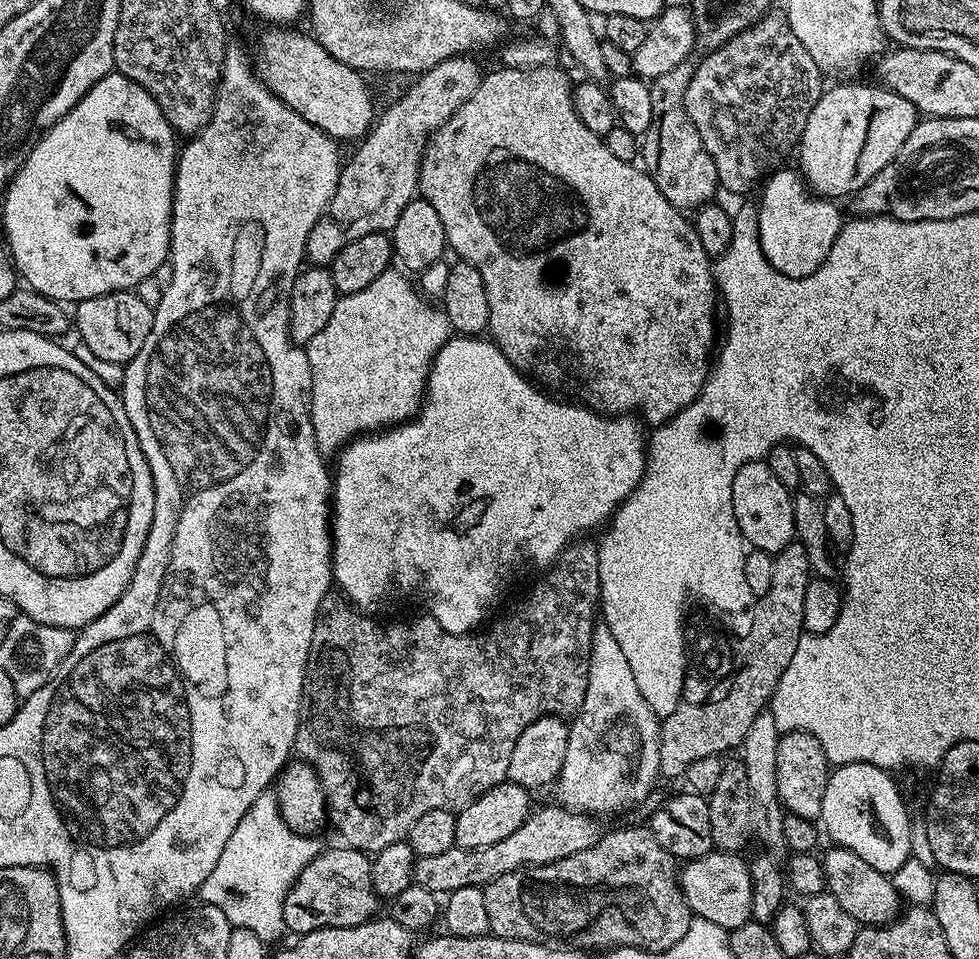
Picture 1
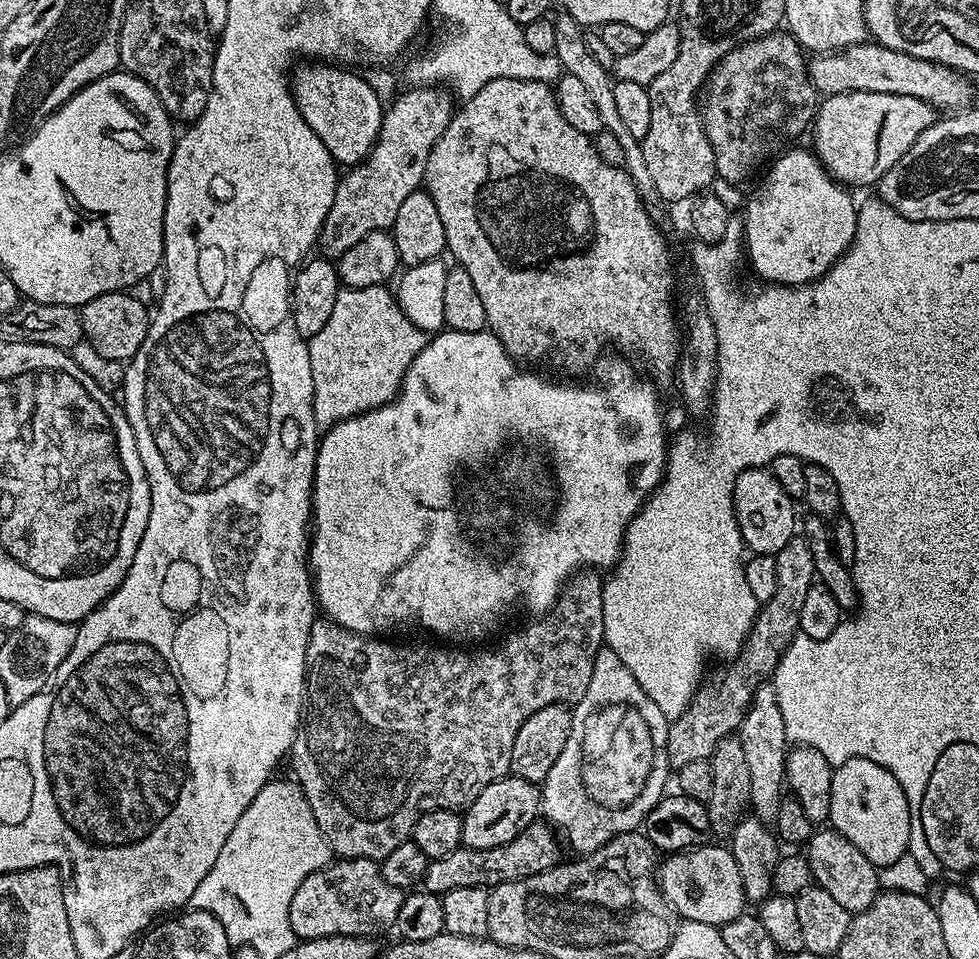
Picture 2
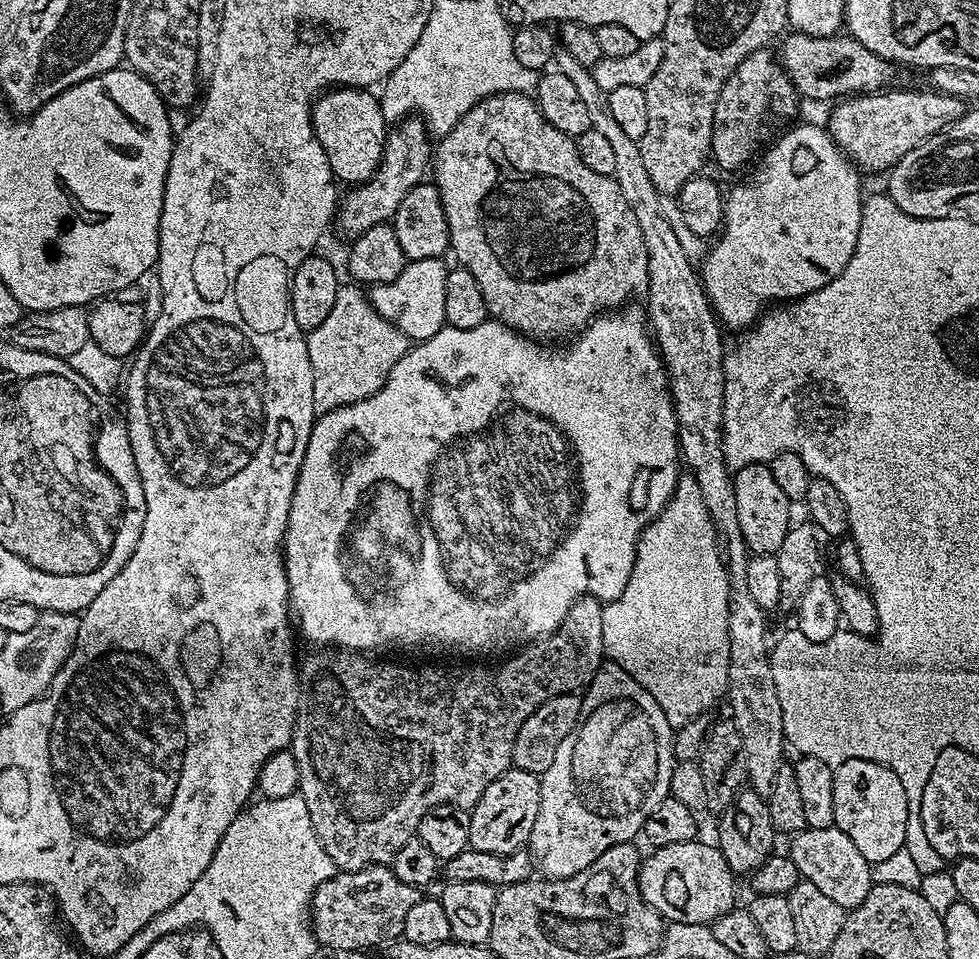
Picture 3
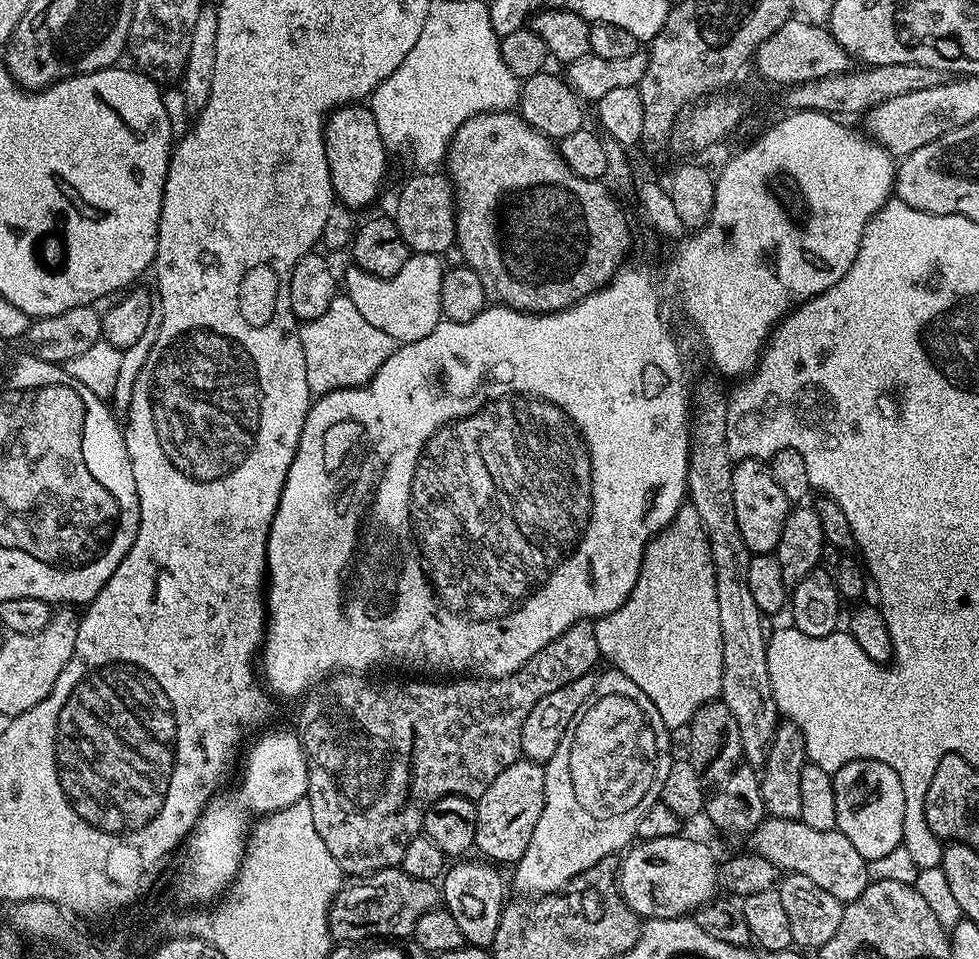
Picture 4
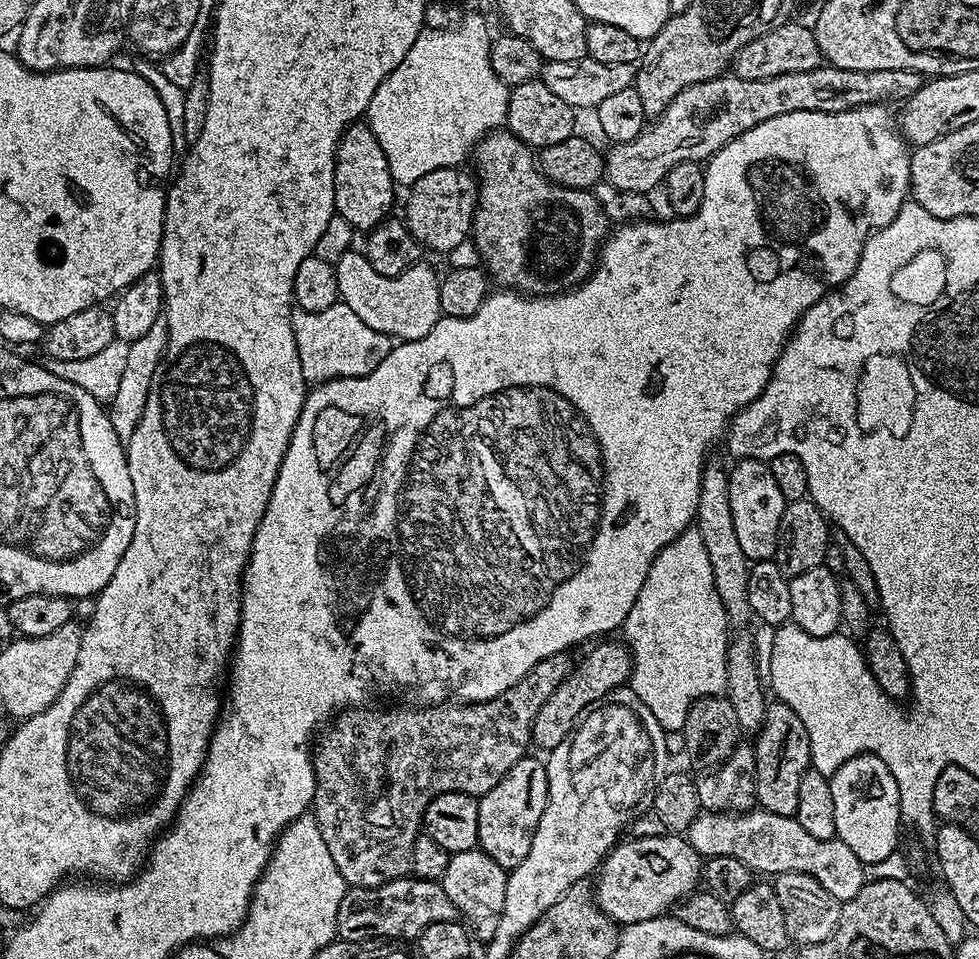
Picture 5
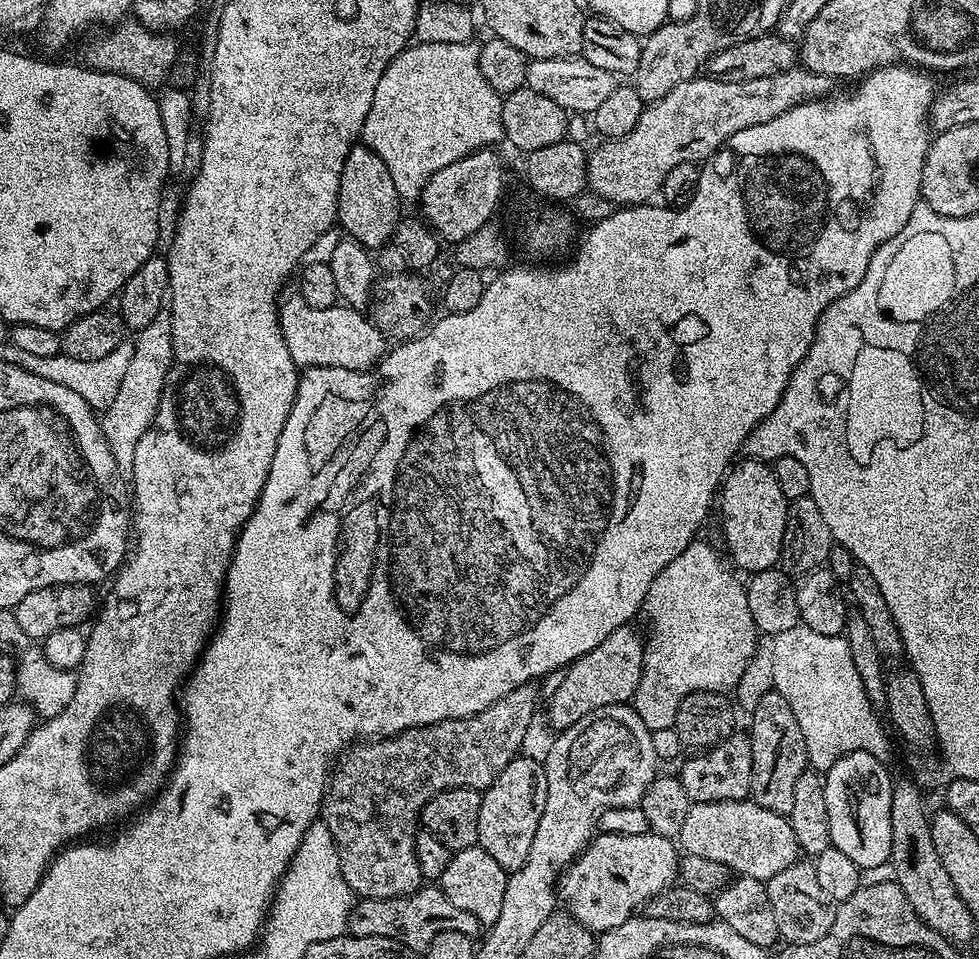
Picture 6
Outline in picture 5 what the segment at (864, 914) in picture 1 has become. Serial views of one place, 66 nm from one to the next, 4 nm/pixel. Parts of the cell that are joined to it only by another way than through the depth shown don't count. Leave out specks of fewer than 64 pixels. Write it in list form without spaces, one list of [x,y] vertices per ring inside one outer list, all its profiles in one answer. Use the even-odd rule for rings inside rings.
[[[753,810],[739,814],[727,812],[705,812],[694,818],[687,830],[686,839],[689,846],[702,858],[725,856],[738,858],[753,873],[769,872],[772,878],[784,872],[801,872],[810,874],[825,890],[830,890],[834,898],[841,902],[852,900],[858,890],[866,883],[866,865],[860,861],[858,854],[846,846],[840,839],[815,840],[802,830],[795,816],[783,816],[763,810]]]

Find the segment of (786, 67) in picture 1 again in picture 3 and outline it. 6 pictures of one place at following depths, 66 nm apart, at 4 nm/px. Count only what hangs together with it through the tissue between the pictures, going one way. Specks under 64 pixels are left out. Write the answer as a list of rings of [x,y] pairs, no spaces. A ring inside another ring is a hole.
[[[759,48],[754,50],[754,54],[742,58],[718,94],[716,114],[712,118],[711,159],[714,164],[716,160],[717,166],[728,172],[743,164],[751,165],[762,150],[767,149],[797,119],[795,116],[800,104],[801,97],[775,51]]]

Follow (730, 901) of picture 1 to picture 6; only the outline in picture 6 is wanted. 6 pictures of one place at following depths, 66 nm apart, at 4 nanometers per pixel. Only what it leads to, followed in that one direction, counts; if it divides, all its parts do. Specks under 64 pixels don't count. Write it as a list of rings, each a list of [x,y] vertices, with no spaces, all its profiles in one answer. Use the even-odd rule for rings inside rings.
[[[649,831],[646,834],[606,832],[597,835],[568,865],[558,892],[563,907],[564,904],[568,907],[565,908],[567,915],[592,933],[603,934],[633,919],[634,913],[643,909],[647,900],[669,887],[677,876],[678,848],[669,837]]]

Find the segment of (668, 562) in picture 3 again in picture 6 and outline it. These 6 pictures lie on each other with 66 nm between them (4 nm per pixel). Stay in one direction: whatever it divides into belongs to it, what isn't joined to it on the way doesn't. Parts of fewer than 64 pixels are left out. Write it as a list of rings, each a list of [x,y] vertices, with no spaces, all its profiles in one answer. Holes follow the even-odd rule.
[[[697,538],[650,582],[642,609],[648,619],[644,665],[634,697],[639,716],[674,718],[682,698],[691,692],[728,694],[743,678],[756,652],[758,633],[750,618],[745,585],[728,573],[725,564],[703,538]]]

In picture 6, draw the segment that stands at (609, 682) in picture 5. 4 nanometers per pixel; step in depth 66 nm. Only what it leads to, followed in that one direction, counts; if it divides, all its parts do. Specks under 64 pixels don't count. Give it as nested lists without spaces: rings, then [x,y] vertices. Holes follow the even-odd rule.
[[[625,626],[606,634],[606,638],[602,638],[594,650],[573,660],[563,669],[559,677],[560,685],[548,700],[548,724],[553,729],[563,730],[574,726],[574,722],[586,718],[586,714],[594,710],[602,710],[611,704],[629,703],[635,697],[638,682],[642,678],[644,642],[645,637],[641,633],[639,636],[632,626]]]

